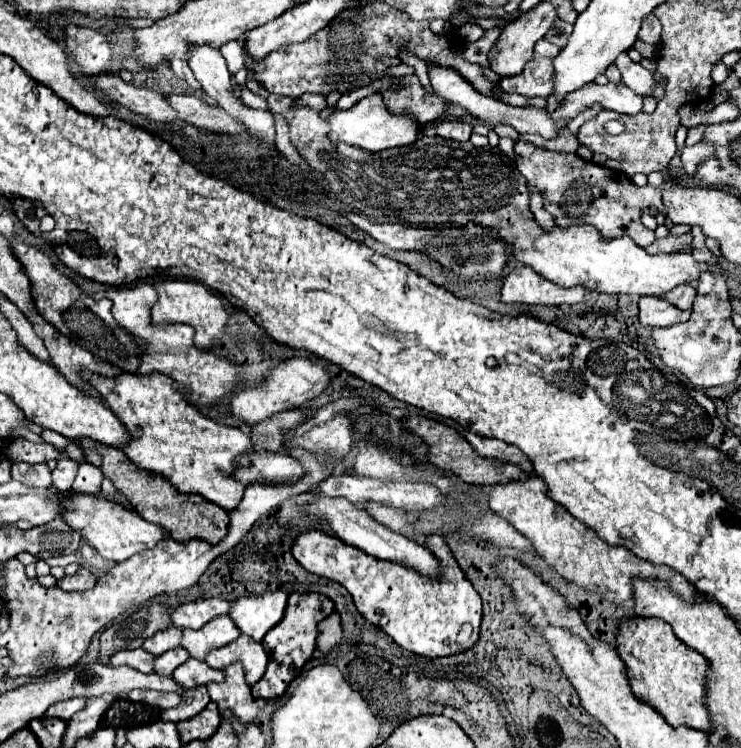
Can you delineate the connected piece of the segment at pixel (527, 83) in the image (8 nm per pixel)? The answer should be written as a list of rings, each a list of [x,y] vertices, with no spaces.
[[[539,40],[535,44],[533,58],[529,60],[527,68],[511,78],[499,80],[499,86],[503,92],[517,92],[521,96],[533,98],[541,96],[547,98],[553,94],[553,58],[559,54],[559,46]]]

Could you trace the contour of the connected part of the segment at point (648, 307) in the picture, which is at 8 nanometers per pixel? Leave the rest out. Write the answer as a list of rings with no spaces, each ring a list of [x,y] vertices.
[[[643,296],[641,302],[639,302],[639,320],[641,324],[645,326],[661,326],[661,328],[667,328],[667,326],[673,326],[673,324],[681,324],[681,322],[687,322],[691,310],[679,310],[677,306],[669,304],[667,300],[663,298],[653,298],[653,296]]]

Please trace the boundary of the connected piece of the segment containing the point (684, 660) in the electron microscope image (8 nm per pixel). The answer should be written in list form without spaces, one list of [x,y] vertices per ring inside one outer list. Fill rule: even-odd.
[[[629,618],[617,626],[615,650],[625,664],[631,690],[639,700],[657,708],[657,712],[673,726],[689,726],[709,732],[709,714],[705,708],[705,686],[709,662],[685,646],[659,618]]]

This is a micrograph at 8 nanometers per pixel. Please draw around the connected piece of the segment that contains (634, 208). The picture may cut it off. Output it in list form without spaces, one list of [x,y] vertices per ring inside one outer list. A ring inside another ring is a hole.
[[[519,140],[515,144],[515,154],[517,168],[529,184],[539,188],[545,200],[545,208],[553,214],[557,226],[593,224],[605,238],[631,236],[643,248],[655,240],[655,234],[647,230],[639,218],[641,210],[649,208],[651,204],[663,210],[661,190],[655,190],[649,184],[643,187],[635,186],[623,172],[597,166],[579,158],[577,154],[563,154],[537,148],[535,144],[525,140]]]

